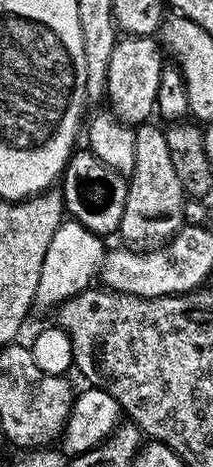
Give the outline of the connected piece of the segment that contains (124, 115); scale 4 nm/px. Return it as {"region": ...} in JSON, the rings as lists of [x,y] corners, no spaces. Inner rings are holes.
{"region":[[[130,35],[119,37],[116,48],[112,48],[112,60],[108,60],[108,80],[106,81],[105,101],[121,122],[127,126],[137,127],[139,122],[145,122],[155,113],[160,92],[160,76],[164,69],[164,50],[157,37]]]}

